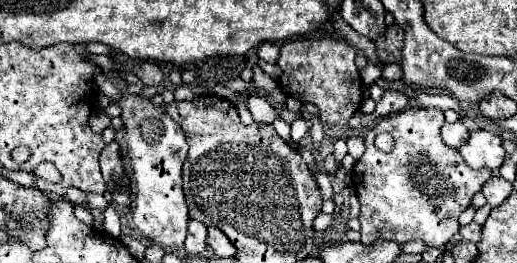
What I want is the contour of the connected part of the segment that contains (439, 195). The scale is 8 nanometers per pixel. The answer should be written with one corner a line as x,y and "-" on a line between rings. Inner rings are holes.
411,107
411,109
405,109
405,111
401,111
401,113
393,113
393,115
387,115
387,117
383,117
373,129
367,129
367,131
363,131
363,137
365,137
365,145
367,145
367,151
363,153
363,157
355,163
355,167
353,167
353,173
351,173
351,181
353,181
353,187
355,187
355,191
357,191
357,199
359,199
359,203
361,203
361,211
359,211
359,223
361,223
361,243
363,245
371,245
375,239
421,239
421,241
425,241
427,245
431,245
431,247
443,247
457,231
459,231
459,223
457,223
457,217
471,205
471,197
477,193
477,191
481,191
481,187
483,187
483,183
485,181
489,181
489,177
491,177
491,171
489,169
479,169
479,171
475,171
475,169
471,169
465,161
463,161
463,157
459,157
459,151
457,149
451,149
451,147
447,147
445,143
443,143
443,139
441,139
441,125
445,123
445,119
443,119
443,111
441,109
423,109
423,107
-
383,131
387,131
387,133
391,133
393,135
393,141
395,141
395,147
393,147
393,151
391,153
383,153
383,151
379,151
375,145
373,145
373,139
375,139
375,135
379,135
379,133
383,133

